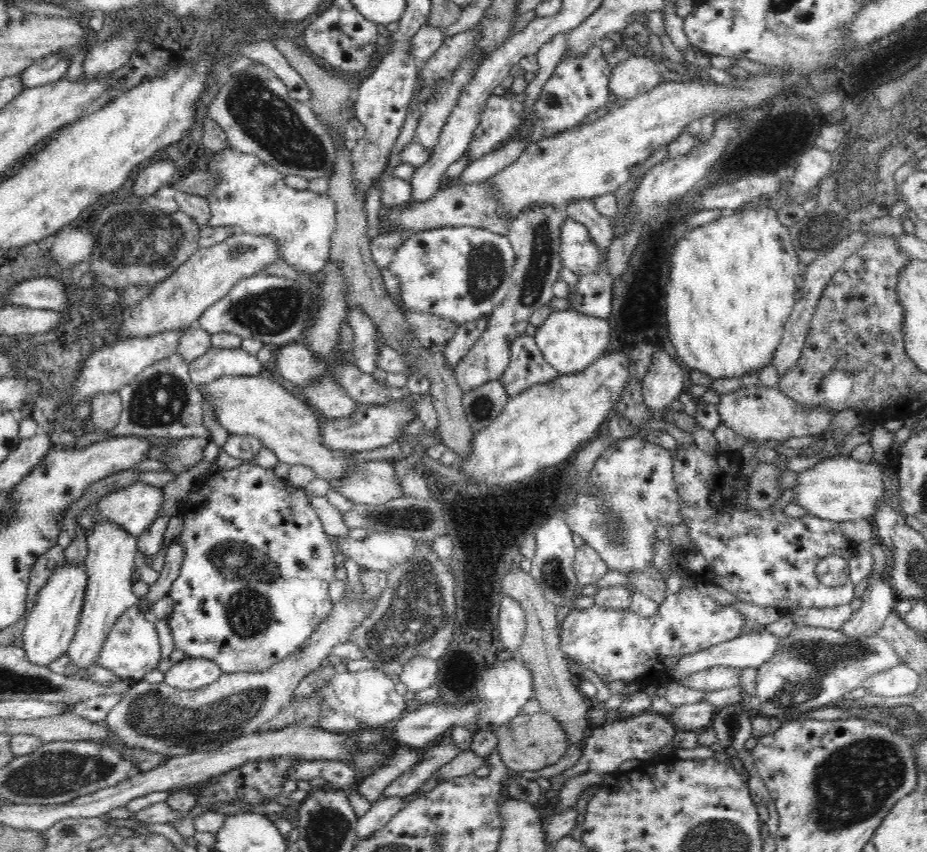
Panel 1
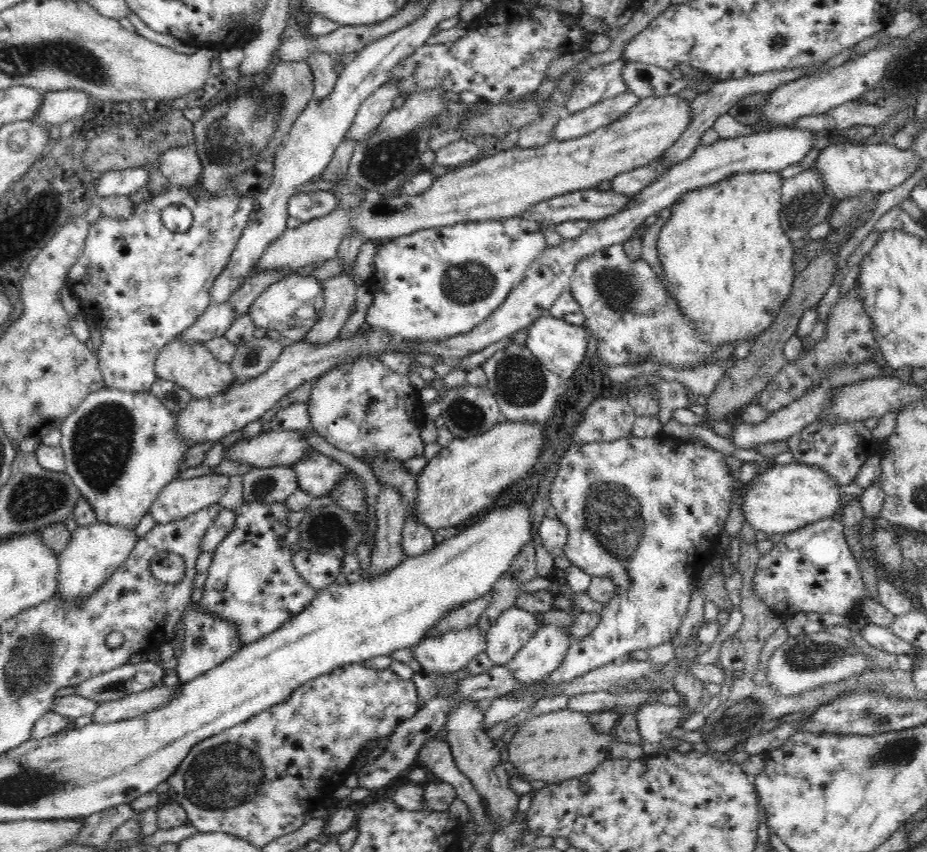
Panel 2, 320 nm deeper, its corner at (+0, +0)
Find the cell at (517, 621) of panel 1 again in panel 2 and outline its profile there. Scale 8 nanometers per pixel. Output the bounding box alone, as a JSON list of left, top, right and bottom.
[485,606,539,665]

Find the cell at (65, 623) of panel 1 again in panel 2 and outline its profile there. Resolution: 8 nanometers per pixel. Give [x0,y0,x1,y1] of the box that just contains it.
[54,521,138,603]

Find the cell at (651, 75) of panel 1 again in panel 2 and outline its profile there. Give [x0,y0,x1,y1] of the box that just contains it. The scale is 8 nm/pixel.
[553,90,640,140]

